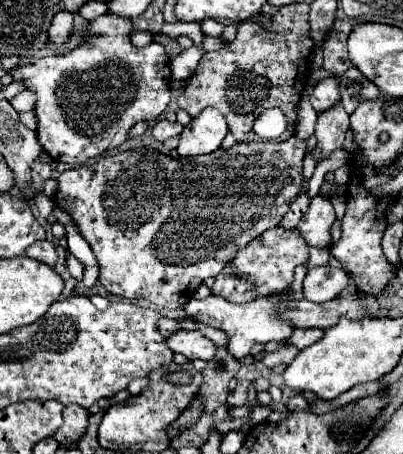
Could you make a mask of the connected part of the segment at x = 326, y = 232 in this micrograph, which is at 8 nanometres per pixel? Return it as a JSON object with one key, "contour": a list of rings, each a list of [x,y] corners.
{"contour":[[[316,196],[312,198],[308,212],[302,216],[302,220],[298,222],[298,232],[304,238],[306,244],[310,246],[318,246],[318,248],[328,248],[332,244],[330,238],[330,226],[336,220],[332,202],[328,198]]]}

